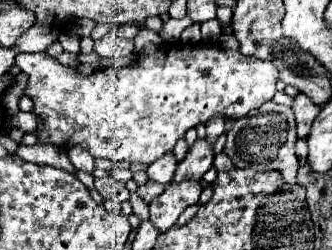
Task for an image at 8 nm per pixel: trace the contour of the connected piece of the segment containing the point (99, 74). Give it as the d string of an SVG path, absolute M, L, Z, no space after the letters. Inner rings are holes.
M184 44L184 48L164 46L154 54L140 56L136 64L96 70L90 76L72 74L70 66L62 66L56 58L50 58L44 52L18 54L16 66L28 74L26 96L34 100L34 112L44 120L42 126L38 126L36 130L40 142L56 146L82 144L90 150L94 158L110 158L114 164L120 160L152 164L164 152L172 150L176 140L184 136L188 128L194 128L198 122L204 124L214 114L220 114L224 118L246 116L250 110L256 110L264 102L272 100L278 80L278 70L274 70L272 62L244 56L238 50L222 50L220 46L212 44Z

